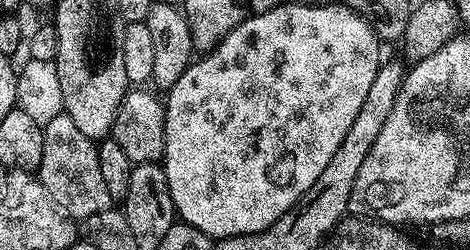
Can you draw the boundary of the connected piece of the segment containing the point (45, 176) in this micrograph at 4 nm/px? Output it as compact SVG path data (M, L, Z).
M67 113L55 116L55 120L43 128L43 160L39 167L39 177L58 210L70 219L80 220L95 216L95 212L110 209L111 199L107 183L103 181L103 172L99 168L97 147L98 143L94 139L79 132L75 120L71 120Z

